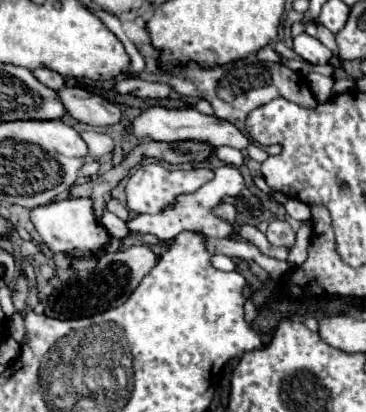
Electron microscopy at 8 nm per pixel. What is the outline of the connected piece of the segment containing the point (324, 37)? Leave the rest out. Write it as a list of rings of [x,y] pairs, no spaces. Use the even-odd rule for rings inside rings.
[[[318,23],[318,25],[316,25],[316,29],[318,29],[316,39],[318,39],[320,43],[324,43],[332,53],[336,53],[336,51],[338,51],[338,47],[336,47],[336,41],[334,41],[334,33],[332,33],[330,29],[326,29],[322,23]]]

